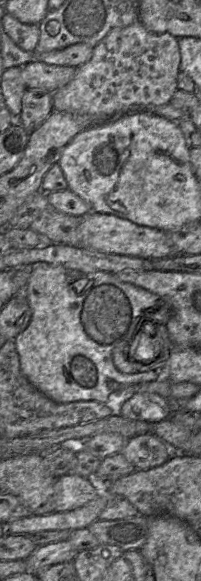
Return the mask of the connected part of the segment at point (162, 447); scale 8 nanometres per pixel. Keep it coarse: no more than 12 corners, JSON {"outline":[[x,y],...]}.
{"outline":[[151,434],[129,438],[121,453],[134,471],[160,466],[173,455]]}

